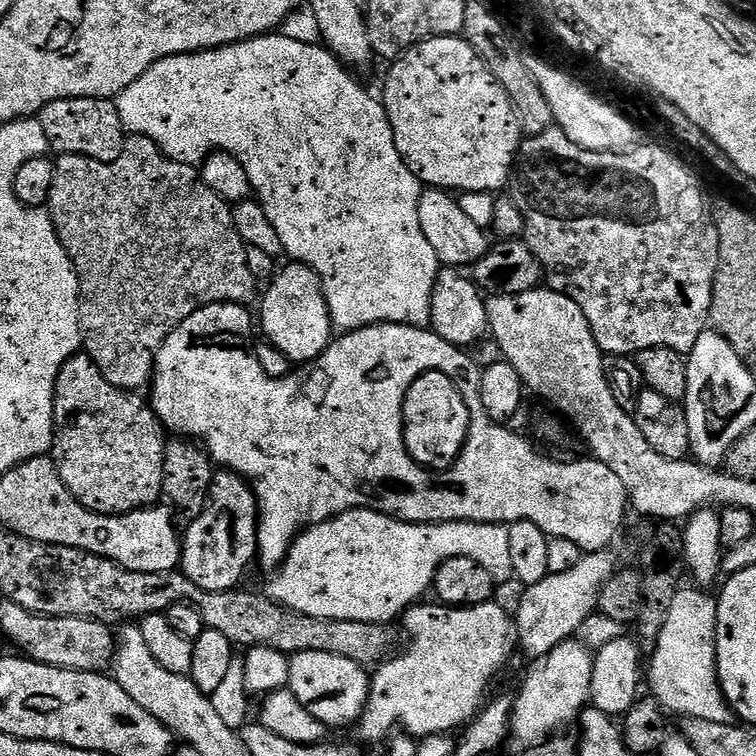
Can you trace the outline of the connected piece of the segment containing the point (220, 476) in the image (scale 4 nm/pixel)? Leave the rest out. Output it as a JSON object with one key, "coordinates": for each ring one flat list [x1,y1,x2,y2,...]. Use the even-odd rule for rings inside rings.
{"coordinates":[[220,470,209,488,208,502,182,536,180,568,194,586,207,592,230,592,258,556,256,496,236,472]]}

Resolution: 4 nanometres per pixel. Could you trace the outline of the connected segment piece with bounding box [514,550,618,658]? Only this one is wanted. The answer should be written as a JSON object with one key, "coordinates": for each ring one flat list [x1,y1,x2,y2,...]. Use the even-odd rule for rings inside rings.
{"coordinates":[[611,551,590,552,581,555,580,561,570,570,553,572,542,582,527,585,523,589,524,597,514,611,514,636,518,648,532,658,543,658,559,644,573,639,580,627,597,611,600,591,604,583,617,575,616,560]]}

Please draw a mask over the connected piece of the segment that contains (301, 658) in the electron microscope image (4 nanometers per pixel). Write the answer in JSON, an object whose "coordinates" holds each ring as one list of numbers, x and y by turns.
{"coordinates":[[297,652,288,661,290,678,288,688,294,694,296,701,322,725,348,724,359,721,364,707,368,705,368,689,370,676,365,665,350,662,350,658,338,658,338,654,318,654,317,652]]}

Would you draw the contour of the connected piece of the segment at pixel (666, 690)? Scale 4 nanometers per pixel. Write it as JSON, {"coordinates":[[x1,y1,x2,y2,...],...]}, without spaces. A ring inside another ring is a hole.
{"coordinates":[[685,587,676,592,673,605,667,614,666,622,660,631,656,647,651,653,650,670,646,672,649,691,669,713,682,714,681,717,702,718,708,722,731,724,735,721,735,713,724,700,720,688,720,680,716,672,716,640,717,640,717,597,708,595,703,589]]}

